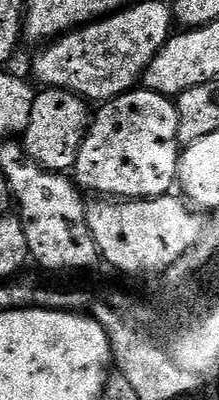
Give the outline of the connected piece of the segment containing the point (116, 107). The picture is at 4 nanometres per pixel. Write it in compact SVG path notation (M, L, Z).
M145 86L137 90L131 90L118 96L114 100L105 101L102 108L93 113L90 127L86 130L86 136L82 140L82 145L78 151L78 157L72 169L72 179L83 193L95 192L93 195L98 198L117 198L120 200L155 200L158 196L167 195L175 187L178 178L178 158L180 155L180 145L178 142L178 106L171 97L162 96L158 92L150 92Z

